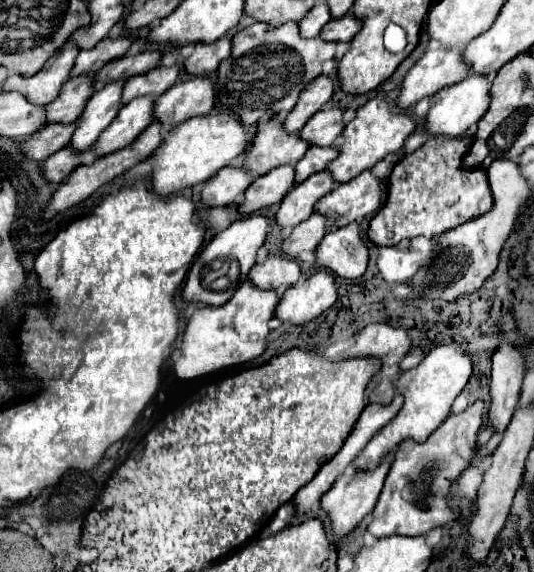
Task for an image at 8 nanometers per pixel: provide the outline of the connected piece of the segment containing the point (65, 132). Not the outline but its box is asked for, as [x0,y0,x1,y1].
[19,124,75,162]

